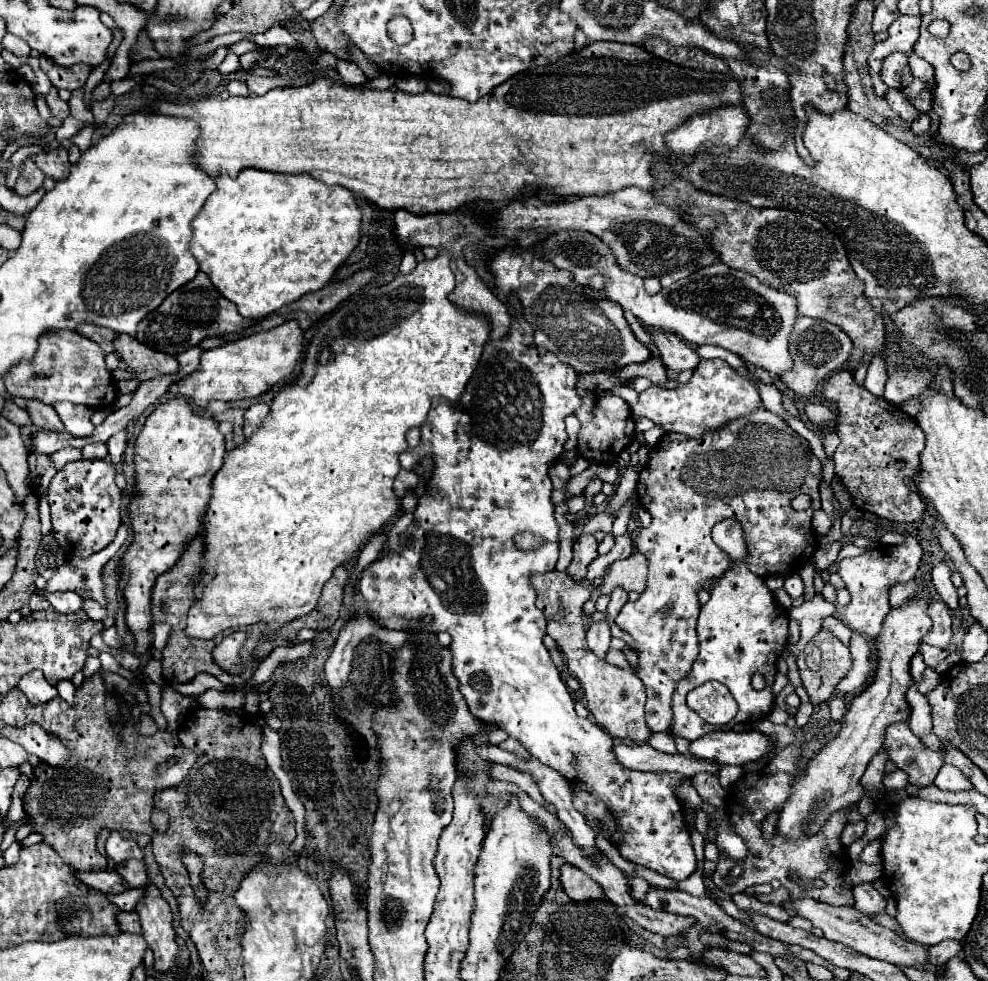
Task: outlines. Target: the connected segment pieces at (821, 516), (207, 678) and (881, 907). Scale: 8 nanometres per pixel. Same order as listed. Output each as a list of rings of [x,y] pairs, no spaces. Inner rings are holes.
[[[818,510],[816,514],[814,514],[814,520],[812,520],[812,526],[814,526],[814,530],[816,530],[816,534],[826,534],[830,528],[832,528],[832,520],[826,516],[826,512],[824,510]]]
[[[198,674],[192,682],[188,684],[174,684],[174,690],[178,690],[180,694],[186,694],[186,696],[200,696],[204,694],[206,690],[210,688],[216,688],[216,690],[230,690],[230,686],[224,686],[220,680],[216,680],[214,676],[210,674]]]
[[[864,882],[864,884],[856,884],[852,888],[854,892],[854,900],[856,900],[856,908],[862,910],[864,914],[868,916],[876,916],[876,914],[884,914],[886,910],[886,900],[880,892],[874,890],[874,886],[870,882]]]

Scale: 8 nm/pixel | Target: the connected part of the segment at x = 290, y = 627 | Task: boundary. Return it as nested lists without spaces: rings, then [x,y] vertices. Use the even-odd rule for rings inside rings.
[[[344,566],[336,568],[332,578],[324,584],[322,596],[320,596],[316,608],[310,614],[302,616],[302,618],[298,618],[294,622],[288,622],[284,626],[284,630],[280,630],[278,634],[288,638],[288,640],[294,640],[296,634],[302,628],[312,628],[312,630],[326,630],[326,628],[330,628],[336,622],[336,618],[338,618],[338,610],[340,610],[340,604],[342,604],[342,588],[344,588],[346,580],[348,580],[346,568]]]

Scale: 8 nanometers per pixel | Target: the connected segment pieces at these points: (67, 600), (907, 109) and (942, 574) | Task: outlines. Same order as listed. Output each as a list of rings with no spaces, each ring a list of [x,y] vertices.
[[[36,592],[50,602],[50,606],[62,614],[78,612],[82,608],[82,598],[76,592]]]
[[[888,90],[886,100],[888,100],[890,108],[892,108],[892,110],[902,118],[902,120],[912,122],[912,120],[918,118],[918,110],[916,110],[908,100],[906,100],[906,96],[904,96],[902,92],[898,92],[898,90]]]
[[[936,564],[934,568],[932,568],[932,584],[934,584],[934,588],[936,588],[936,592],[938,592],[938,596],[952,608],[952,610],[956,610],[958,608],[958,594],[956,594],[956,588],[954,588],[954,584],[952,584],[952,580],[950,580],[950,568],[948,568],[948,564]]]

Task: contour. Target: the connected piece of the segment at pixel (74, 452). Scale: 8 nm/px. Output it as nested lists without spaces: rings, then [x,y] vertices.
[[[62,448],[62,450],[58,450],[54,456],[52,456],[52,460],[54,460],[54,464],[56,464],[56,468],[60,470],[64,464],[68,464],[68,462],[72,462],[72,460],[80,460],[82,458],[82,450],[80,448]]]

